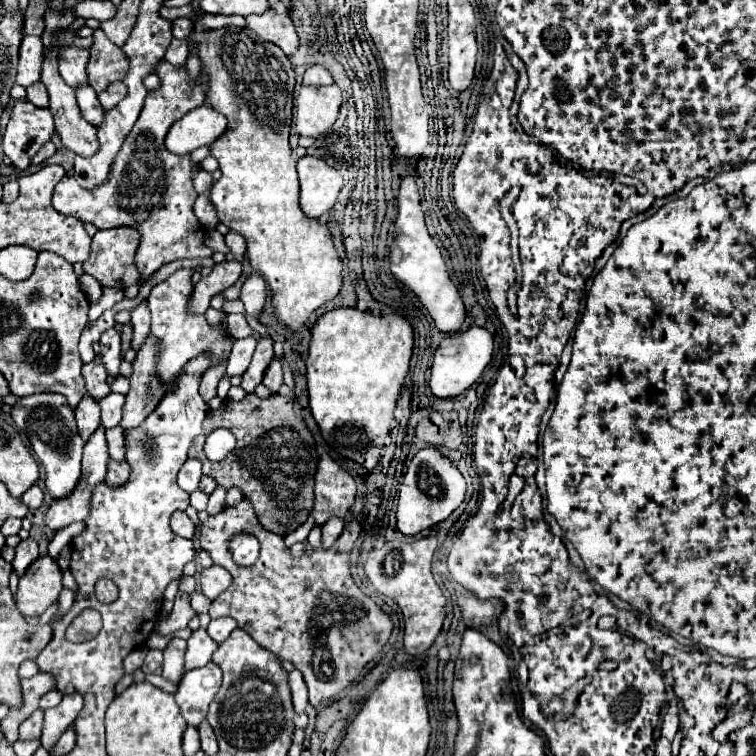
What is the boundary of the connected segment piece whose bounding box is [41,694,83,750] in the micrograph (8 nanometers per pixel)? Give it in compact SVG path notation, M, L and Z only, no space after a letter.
M67 694L67 696L63 696L59 706L45 710L41 742L47 750L51 750L53 744L59 740L59 736L73 724L73 720L77 718L81 708L83 708L81 694Z

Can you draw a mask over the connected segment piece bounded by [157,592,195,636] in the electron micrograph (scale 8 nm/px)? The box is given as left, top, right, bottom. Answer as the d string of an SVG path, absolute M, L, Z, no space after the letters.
M177 592L177 598L175 598L175 606L171 610L171 614L167 618L163 618L159 624L157 624L157 632L167 636L179 628L185 628L187 622L191 620L191 616L195 616L191 604L189 604L189 594L185 592Z

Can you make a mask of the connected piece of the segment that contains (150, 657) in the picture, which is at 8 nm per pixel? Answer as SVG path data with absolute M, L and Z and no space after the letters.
M149 650L145 664L143 664L143 672L145 674L161 674L161 666L163 666L163 652L161 650Z

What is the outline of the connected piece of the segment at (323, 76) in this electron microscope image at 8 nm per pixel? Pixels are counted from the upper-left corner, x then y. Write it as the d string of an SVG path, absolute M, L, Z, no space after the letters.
M311 66L307 68L305 76L303 76L303 84L317 84L317 86L325 86L325 84L333 84L333 76L329 74L329 70L325 70L323 66Z

